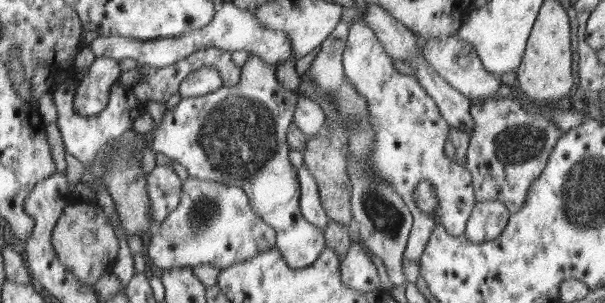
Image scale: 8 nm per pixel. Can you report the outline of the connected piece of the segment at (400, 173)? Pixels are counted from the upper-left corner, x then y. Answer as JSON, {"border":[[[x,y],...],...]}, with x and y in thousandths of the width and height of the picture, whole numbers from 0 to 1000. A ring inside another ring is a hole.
{"border":[[[595,66],[579,79],[567,172],[567,234],[583,294],[607,327],[613,419],[620,432],[620,469],[608,518],[610,558],[663,644],[681,703],[681,759],[668,848],[673,861],[693,865],[719,739],[732,739],[742,776],[765,776],[788,663],[775,561],[755,531],[740,525],[736,508],[734,479],[744,442],[744,413],[688,254],[663,241],[651,205],[656,201],[643,188],[617,96]],[[696,594],[709,594],[719,627],[721,726],[707,719],[683,657],[683,620]]]}

